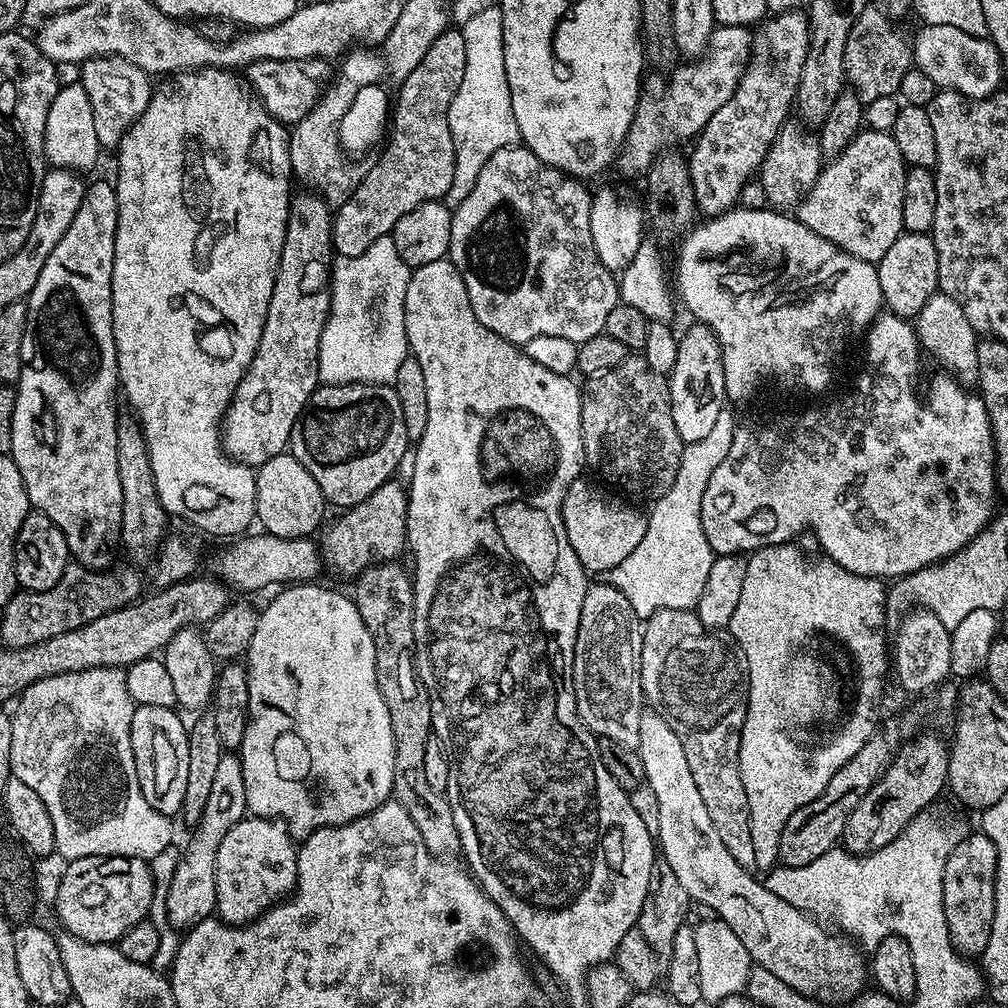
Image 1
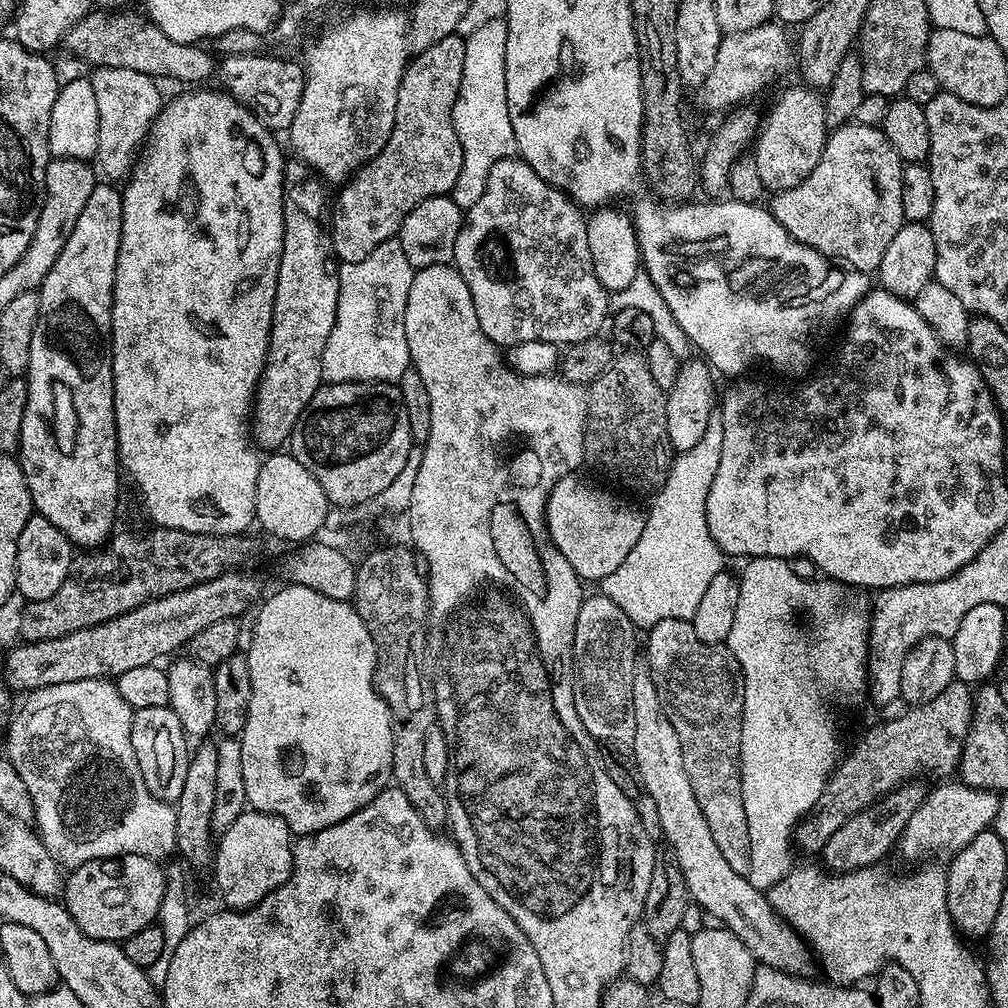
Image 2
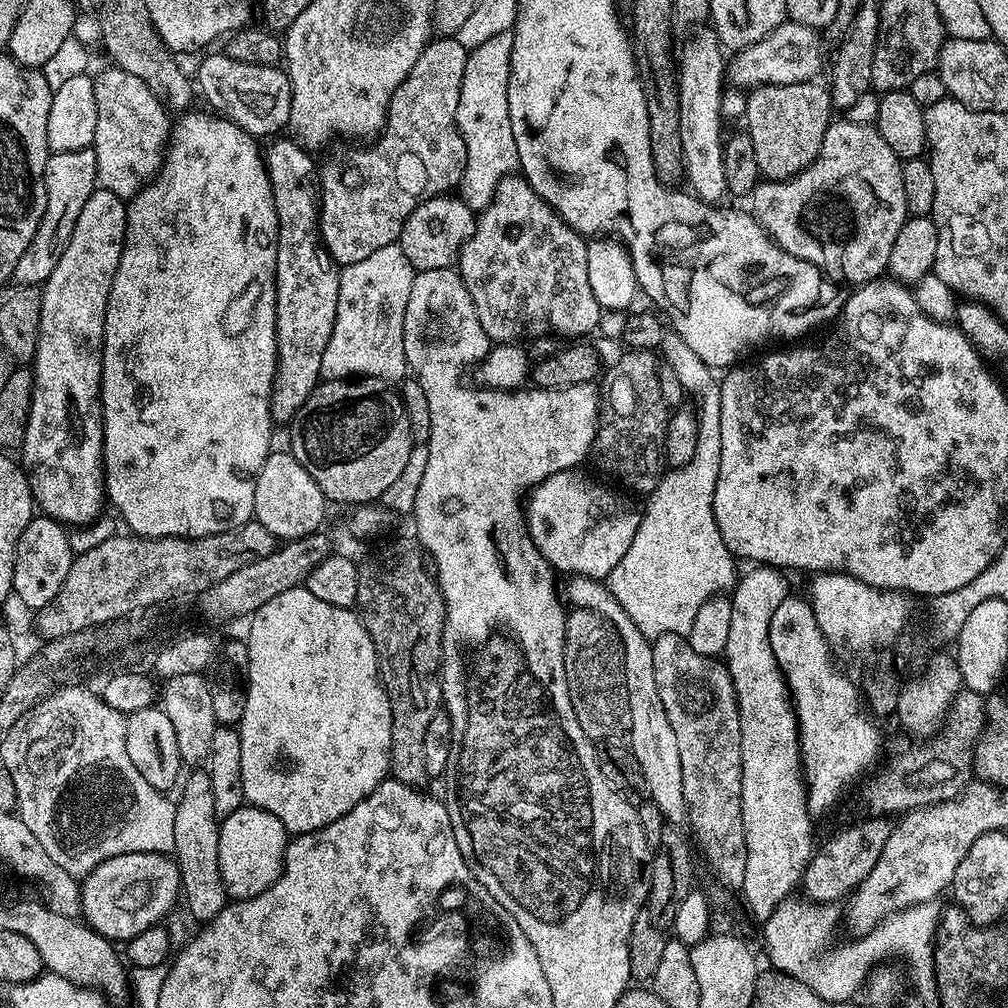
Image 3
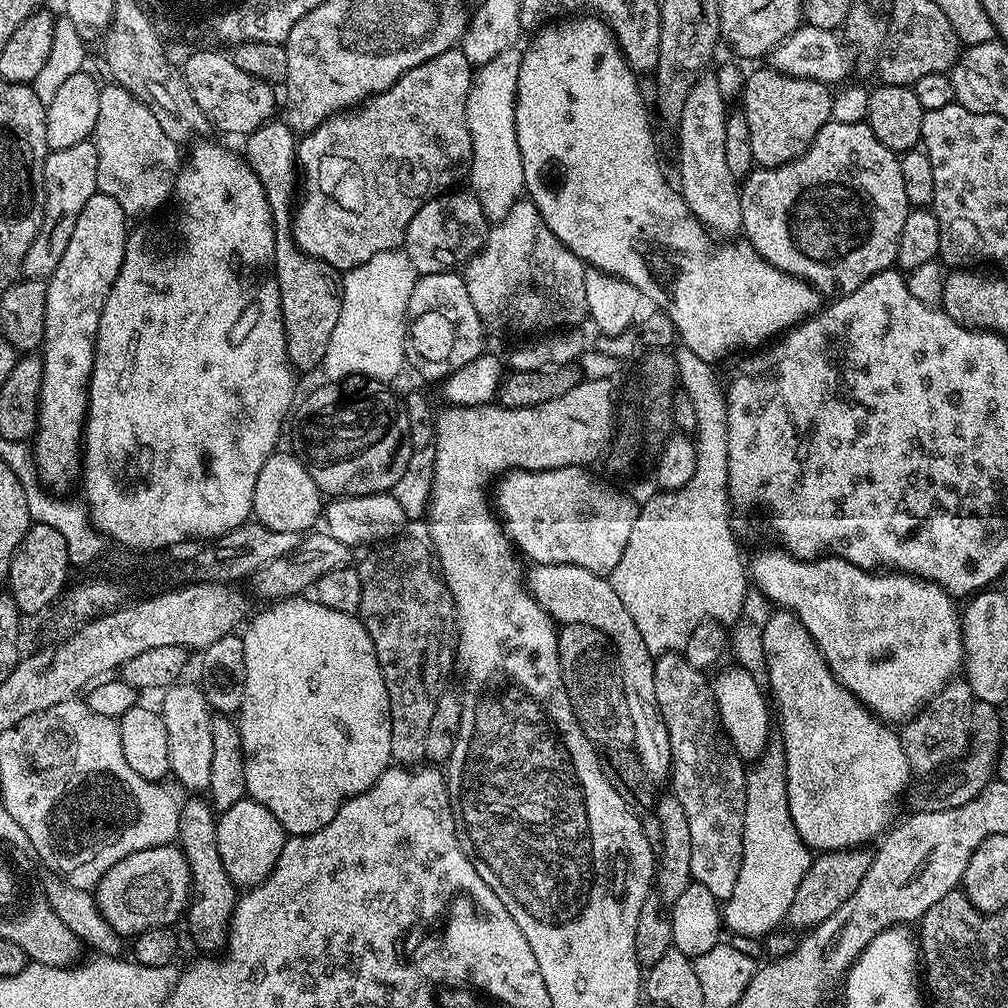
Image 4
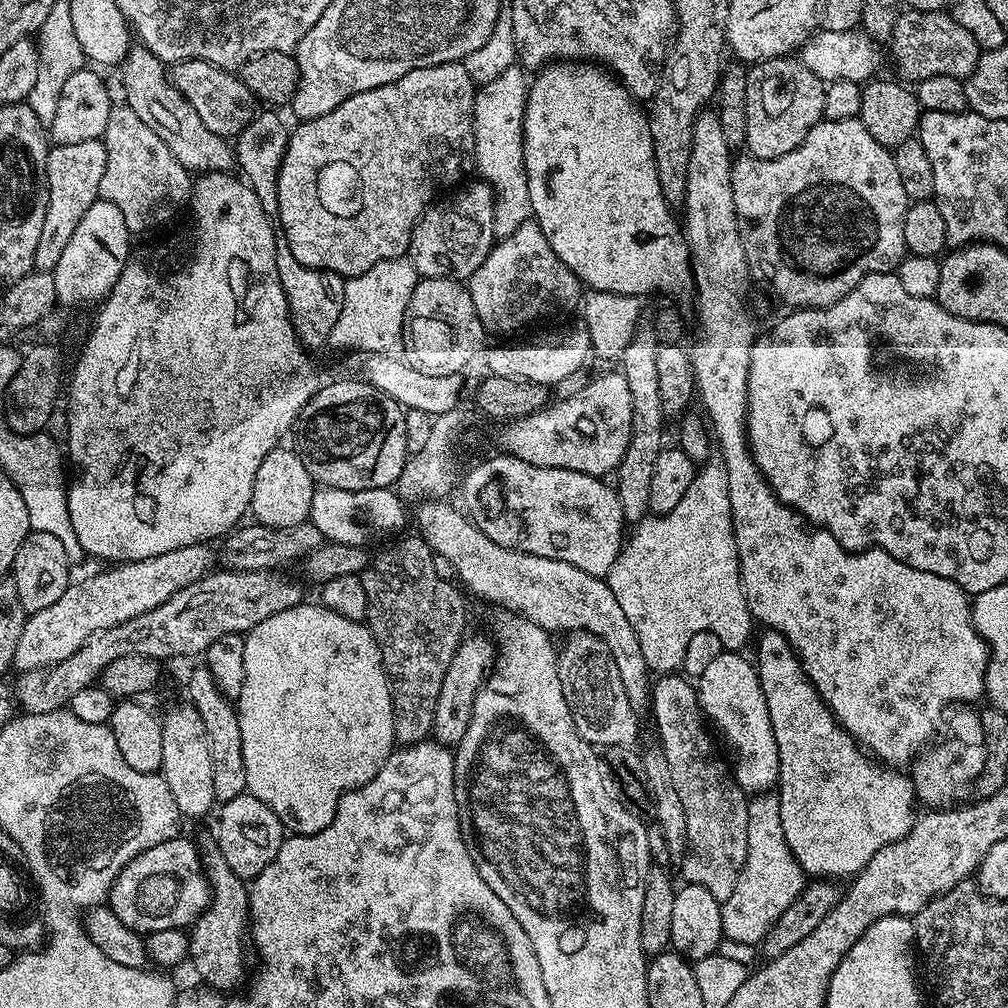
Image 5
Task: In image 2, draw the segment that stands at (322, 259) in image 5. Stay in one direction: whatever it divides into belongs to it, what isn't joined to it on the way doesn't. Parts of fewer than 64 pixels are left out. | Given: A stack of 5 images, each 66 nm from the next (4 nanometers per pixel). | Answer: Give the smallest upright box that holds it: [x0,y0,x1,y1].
[330,34,466,264]

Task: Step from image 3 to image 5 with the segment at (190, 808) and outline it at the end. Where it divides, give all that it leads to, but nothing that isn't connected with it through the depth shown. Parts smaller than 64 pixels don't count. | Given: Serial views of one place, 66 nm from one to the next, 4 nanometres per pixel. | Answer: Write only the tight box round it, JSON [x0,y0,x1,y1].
[188,834,250,994]

